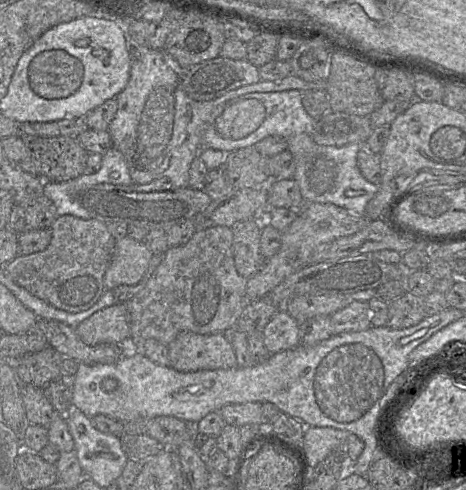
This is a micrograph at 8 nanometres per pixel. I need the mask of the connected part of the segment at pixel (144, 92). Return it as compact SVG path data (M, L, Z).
M129 40L130 77L126 87L115 97L117 112L108 131L113 147L125 157L134 184L149 184L152 181L168 178L175 188L189 187L189 169L193 160L201 152L201 138L206 131L208 118L230 100L251 92L276 92L297 89L302 92L322 86L321 83L306 81L294 74L281 80L260 80L257 83L241 86L220 97L208 101L196 101L183 89L184 68L164 49L151 49Z

